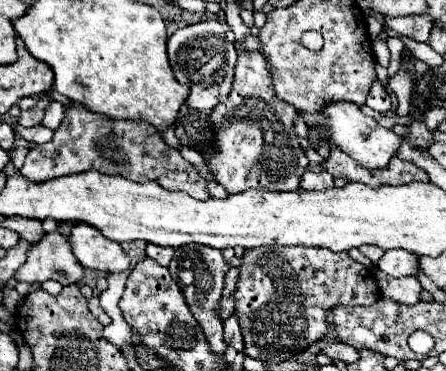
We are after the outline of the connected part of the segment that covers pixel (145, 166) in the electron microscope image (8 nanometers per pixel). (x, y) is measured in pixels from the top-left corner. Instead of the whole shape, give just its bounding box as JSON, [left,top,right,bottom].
[19,103,209,199]

